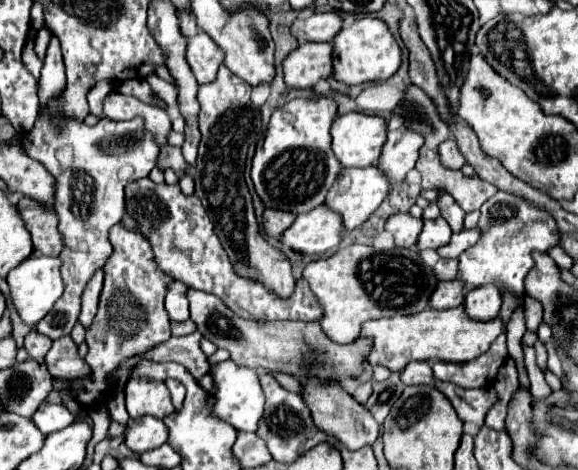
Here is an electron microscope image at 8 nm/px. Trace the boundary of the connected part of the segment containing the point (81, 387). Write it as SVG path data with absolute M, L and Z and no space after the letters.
M116 223L110 229L110 243L114 247L114 253L104 269L106 279L98 315L90 331L86 331L86 343L90 347L86 361L92 367L92 373L84 379L66 381L70 395L86 407L110 397L112 391L110 383L106 383L106 377L120 365L120 361L138 353L146 353L146 349L170 337L170 319L164 309L164 297L168 285L172 283L172 277L156 267L148 239L142 233L128 231L126 227L122 227L122 223Z

